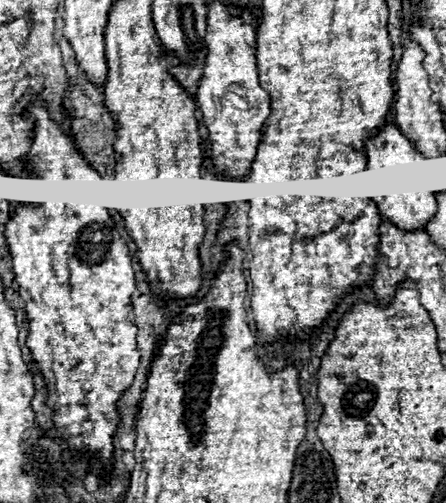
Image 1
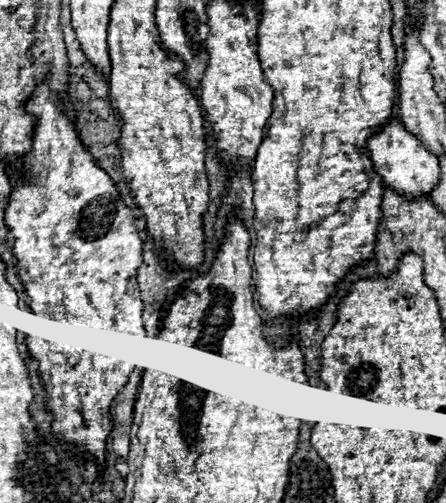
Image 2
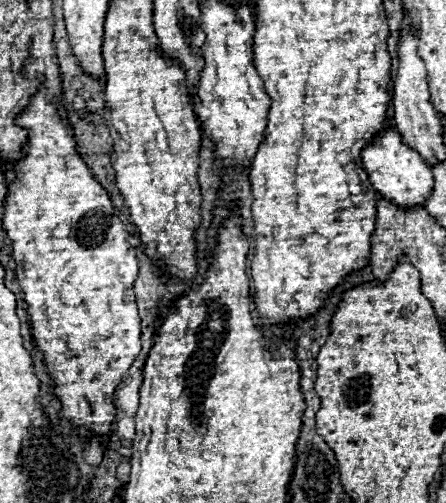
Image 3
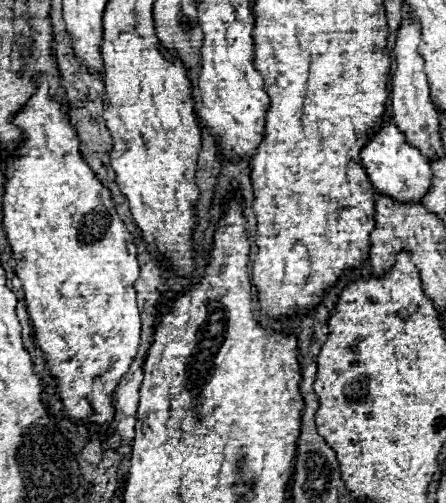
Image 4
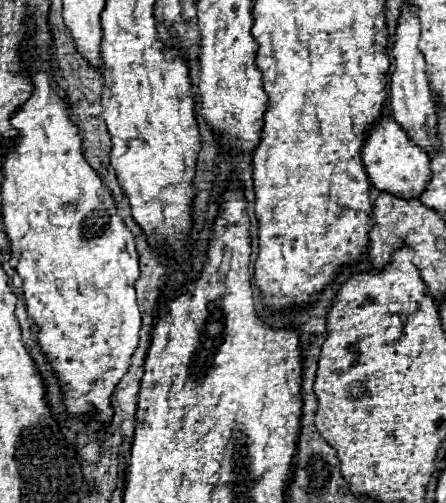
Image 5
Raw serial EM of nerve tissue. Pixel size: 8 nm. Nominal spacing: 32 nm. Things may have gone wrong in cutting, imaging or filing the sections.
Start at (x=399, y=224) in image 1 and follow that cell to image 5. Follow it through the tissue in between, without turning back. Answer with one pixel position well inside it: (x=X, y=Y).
(x=396, y=166)

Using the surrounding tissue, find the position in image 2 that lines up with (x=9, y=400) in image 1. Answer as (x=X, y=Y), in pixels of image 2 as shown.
(x=5, y=406)

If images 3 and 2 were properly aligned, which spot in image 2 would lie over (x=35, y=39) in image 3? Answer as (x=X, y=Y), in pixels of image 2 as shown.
(x=41, y=21)

